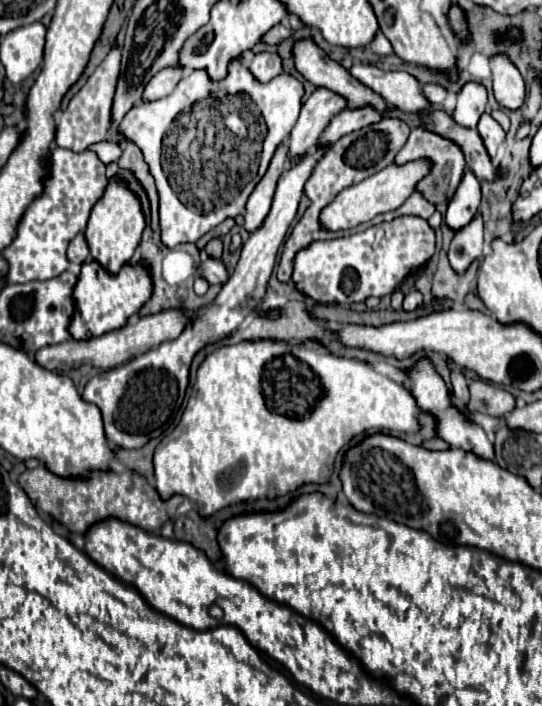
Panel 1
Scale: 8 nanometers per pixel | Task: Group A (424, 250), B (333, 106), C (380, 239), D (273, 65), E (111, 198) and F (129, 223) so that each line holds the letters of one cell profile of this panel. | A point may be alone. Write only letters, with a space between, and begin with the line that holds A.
A C
B
D
E F

